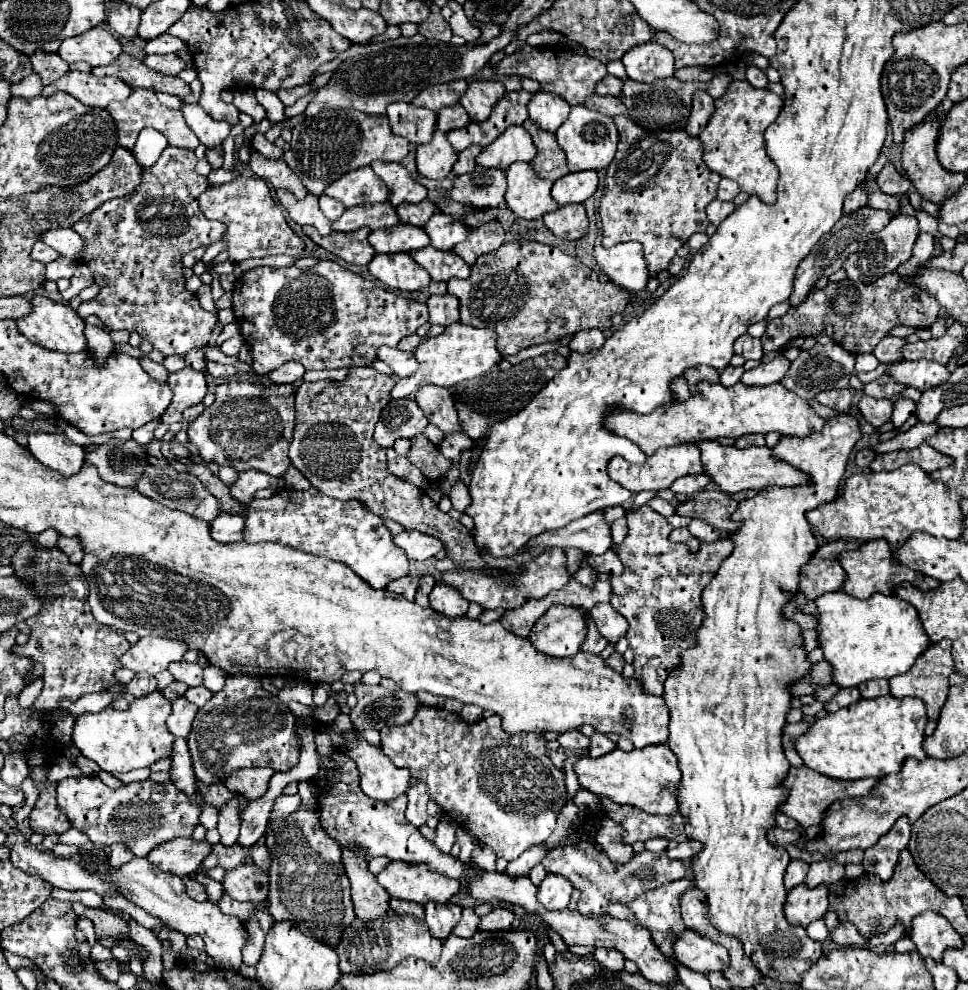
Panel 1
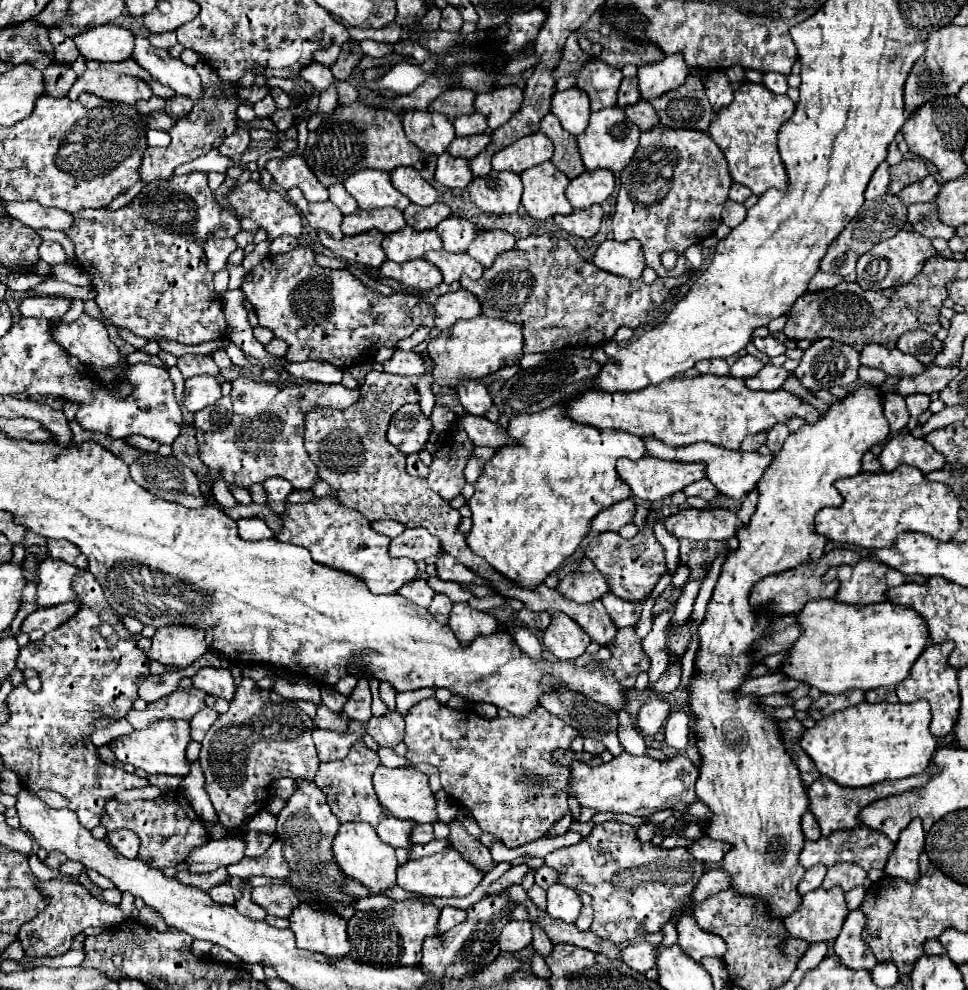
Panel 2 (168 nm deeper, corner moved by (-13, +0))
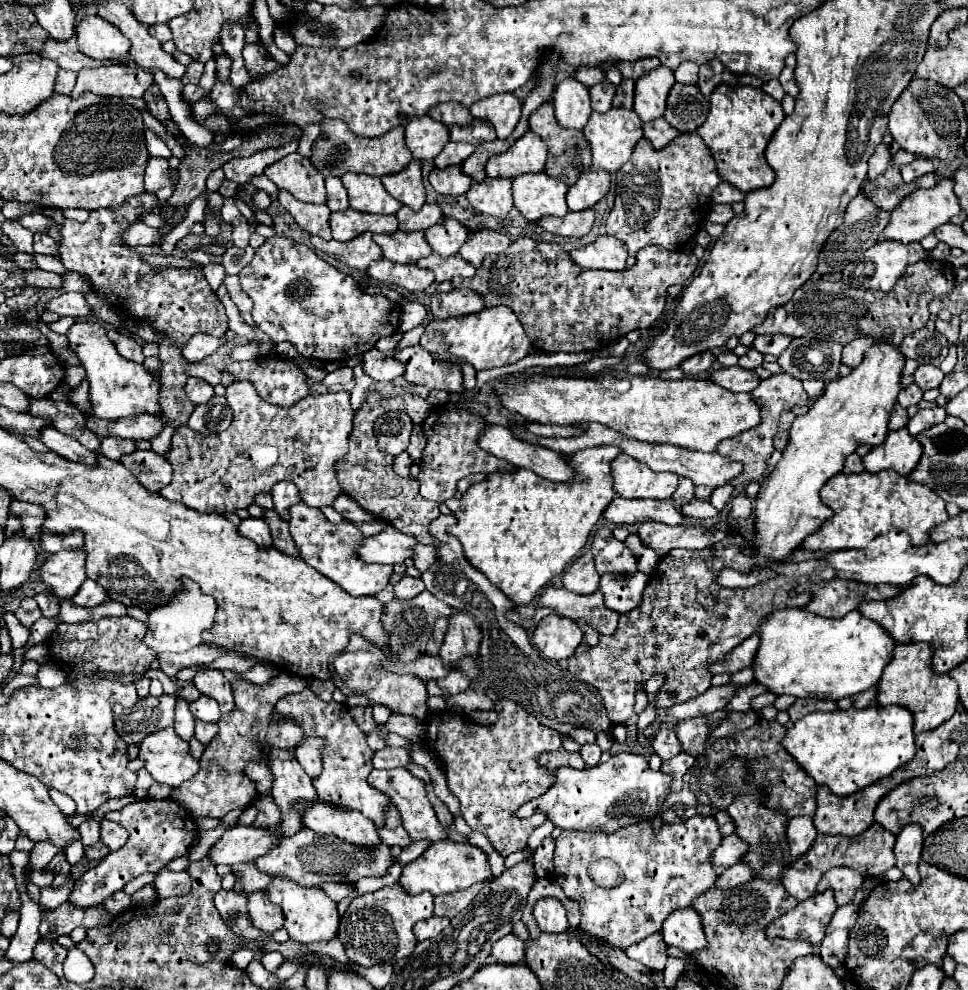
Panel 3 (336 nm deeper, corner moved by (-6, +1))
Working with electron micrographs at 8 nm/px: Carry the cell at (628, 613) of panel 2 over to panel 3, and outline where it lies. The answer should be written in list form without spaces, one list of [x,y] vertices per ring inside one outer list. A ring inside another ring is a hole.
[[[635,572],[629,576],[623,574],[607,574],[601,576],[601,584],[599,590],[605,596],[605,606],[613,608],[619,614],[625,614],[633,608],[637,608],[637,604],[641,604],[641,596],[645,590],[645,584],[649,582],[649,578],[643,572]]]

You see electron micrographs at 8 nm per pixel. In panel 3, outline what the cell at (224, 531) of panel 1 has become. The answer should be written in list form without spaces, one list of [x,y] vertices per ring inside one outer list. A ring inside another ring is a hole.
[[[247,518],[239,524],[241,536],[253,540],[259,548],[271,548],[271,532],[263,518]]]

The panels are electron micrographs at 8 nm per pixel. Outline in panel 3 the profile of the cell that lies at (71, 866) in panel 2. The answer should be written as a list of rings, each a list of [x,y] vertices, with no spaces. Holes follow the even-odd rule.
[[[73,878],[65,886],[61,886],[61,888],[49,886],[49,888],[41,890],[41,894],[39,894],[39,906],[41,906],[41,910],[43,912],[49,912],[49,910],[59,908],[69,898],[71,888],[73,888]]]

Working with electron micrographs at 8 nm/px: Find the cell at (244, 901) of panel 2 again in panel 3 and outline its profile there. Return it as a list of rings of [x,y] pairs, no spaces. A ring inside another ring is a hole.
[[[259,794],[257,800],[255,800],[255,808],[257,808],[255,826],[273,828],[273,824],[279,824],[281,822],[281,810],[273,802],[273,796],[271,794]]]

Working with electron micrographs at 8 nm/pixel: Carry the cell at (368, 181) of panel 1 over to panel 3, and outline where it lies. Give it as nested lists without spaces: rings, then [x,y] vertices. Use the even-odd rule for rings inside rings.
[[[345,174],[343,184],[349,194],[349,206],[357,212],[369,212],[369,214],[397,214],[397,210],[403,206],[399,200],[395,200],[375,176],[365,174]]]

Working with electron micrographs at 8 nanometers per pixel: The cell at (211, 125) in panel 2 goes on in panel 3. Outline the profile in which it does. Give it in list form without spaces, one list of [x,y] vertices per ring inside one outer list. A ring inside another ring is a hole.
[[[223,52],[215,60],[217,60],[217,78],[223,82],[229,82],[229,70],[231,70],[231,62],[233,62],[231,56]]]

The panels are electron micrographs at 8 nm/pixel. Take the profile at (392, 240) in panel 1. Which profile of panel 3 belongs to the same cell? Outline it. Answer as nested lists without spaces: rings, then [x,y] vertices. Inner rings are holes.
[[[393,232],[393,234],[375,234],[375,242],[383,250],[383,258],[399,264],[415,264],[419,258],[433,254],[423,232]]]

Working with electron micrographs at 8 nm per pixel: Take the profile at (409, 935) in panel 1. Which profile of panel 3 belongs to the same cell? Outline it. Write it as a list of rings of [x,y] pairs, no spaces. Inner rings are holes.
[[[393,884],[355,898],[341,918],[337,936],[345,946],[347,956],[361,966],[373,966],[381,962],[395,964],[397,960],[409,956],[409,952],[413,952],[417,944],[413,936],[415,922],[431,916],[433,916],[433,896],[429,896],[429,892],[407,894],[401,888],[401,884]]]

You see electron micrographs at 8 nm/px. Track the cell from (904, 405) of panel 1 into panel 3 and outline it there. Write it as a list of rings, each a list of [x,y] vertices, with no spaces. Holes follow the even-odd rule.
[[[911,384],[911,386],[903,388],[901,394],[899,394],[899,404],[905,406],[905,408],[915,406],[915,404],[919,404],[921,400],[923,400],[923,390],[921,390],[917,384]]]

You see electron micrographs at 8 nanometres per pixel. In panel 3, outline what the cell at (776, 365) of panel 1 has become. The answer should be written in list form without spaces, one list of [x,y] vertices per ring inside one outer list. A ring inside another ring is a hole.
[[[739,366],[717,368],[707,376],[707,380],[715,382],[721,388],[727,388],[731,392],[751,392],[759,384],[759,376],[757,374],[753,374],[751,370],[743,370]]]

